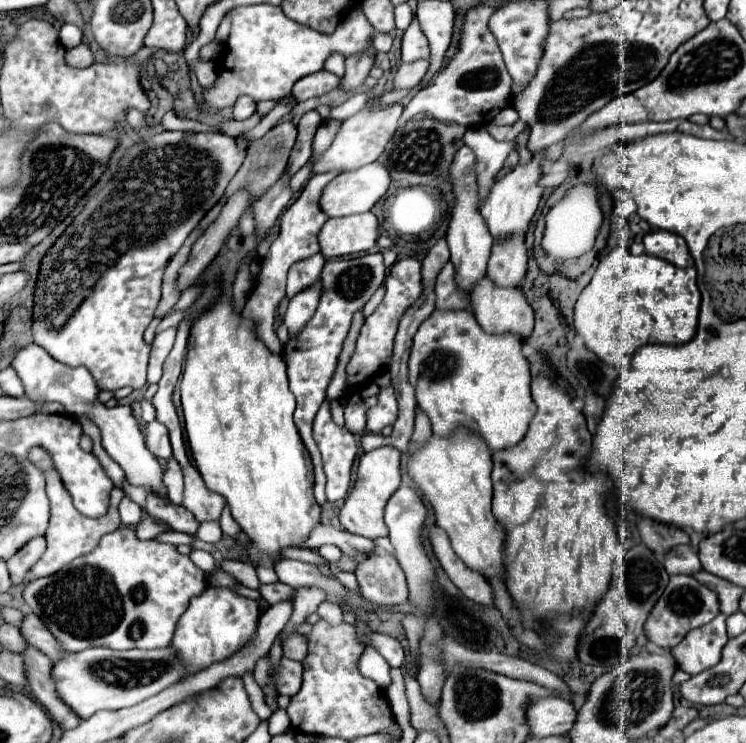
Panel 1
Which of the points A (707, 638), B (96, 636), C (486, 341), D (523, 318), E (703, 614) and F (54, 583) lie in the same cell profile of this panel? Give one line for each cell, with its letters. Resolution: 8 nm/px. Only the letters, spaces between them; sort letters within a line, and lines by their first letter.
A
B F
C
D
E

